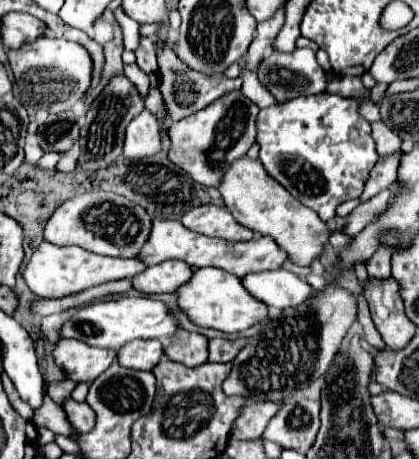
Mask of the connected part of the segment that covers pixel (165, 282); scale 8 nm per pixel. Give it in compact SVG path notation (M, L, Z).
M163 261L159 265L147 267L139 275L131 277L133 287L139 293L155 295L155 293L173 293L191 277L191 267L183 261Z

